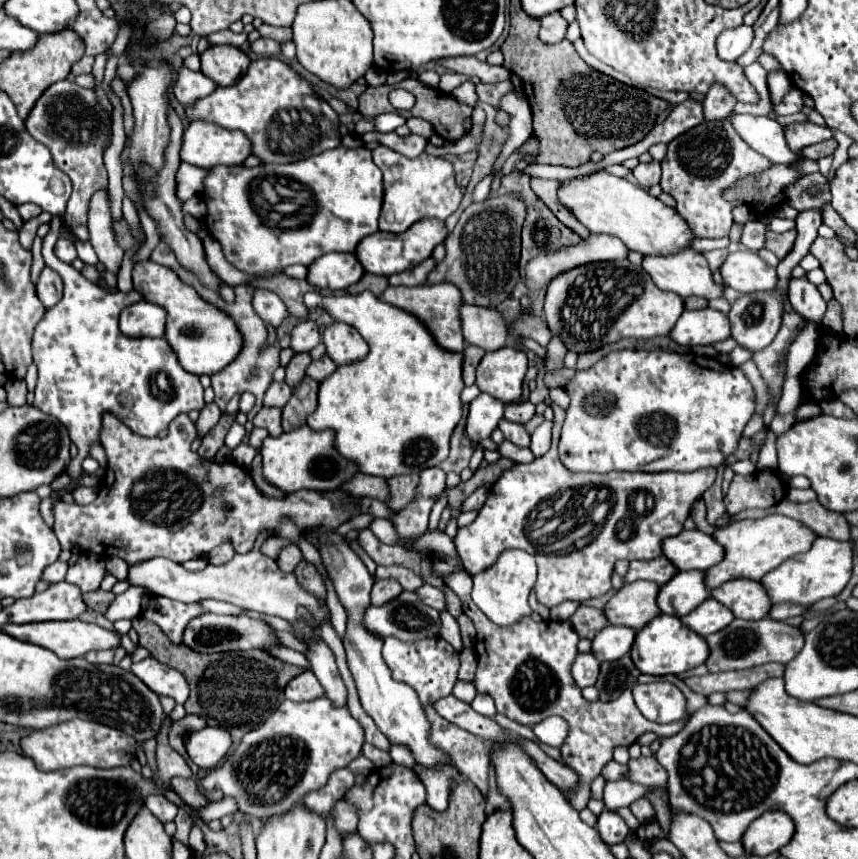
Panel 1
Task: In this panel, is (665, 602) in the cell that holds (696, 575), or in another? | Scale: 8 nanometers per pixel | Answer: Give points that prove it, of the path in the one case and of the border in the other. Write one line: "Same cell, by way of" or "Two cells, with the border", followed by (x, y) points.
Same cell, by way of (665, 599)

